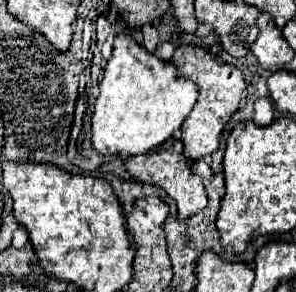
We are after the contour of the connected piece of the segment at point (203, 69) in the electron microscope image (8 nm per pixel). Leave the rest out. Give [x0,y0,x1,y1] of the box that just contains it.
[173,45,247,161]

